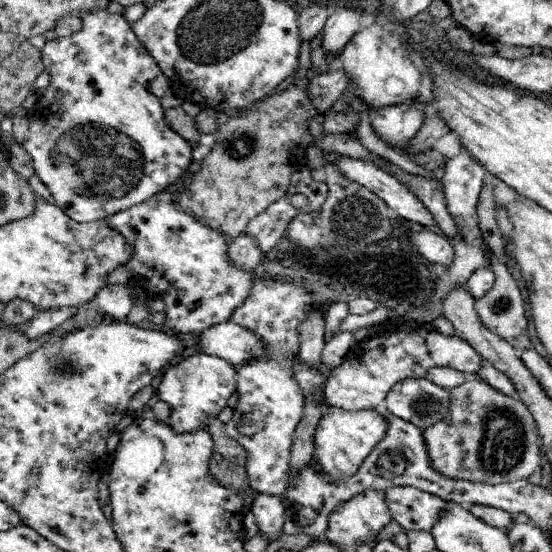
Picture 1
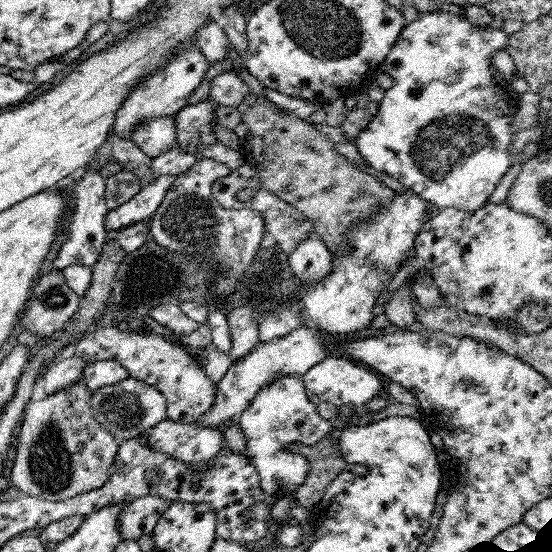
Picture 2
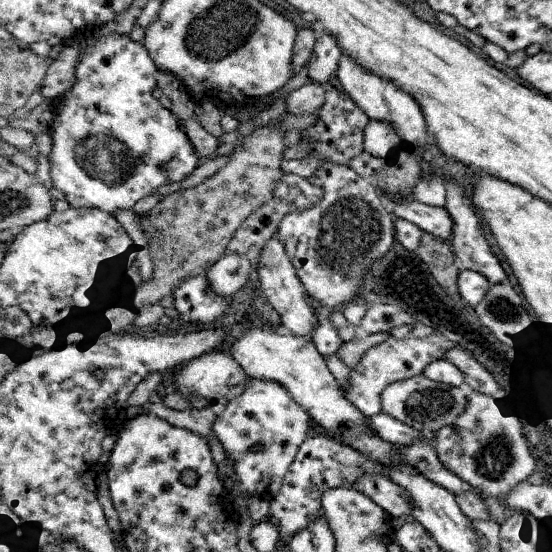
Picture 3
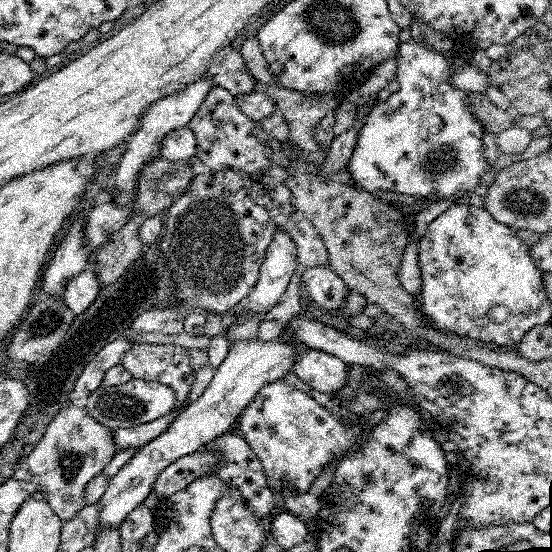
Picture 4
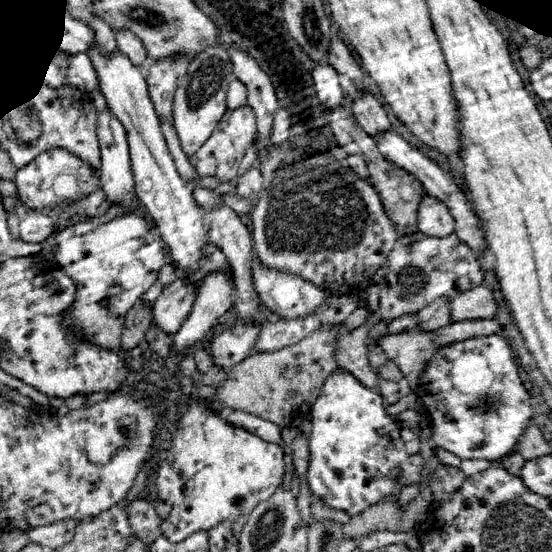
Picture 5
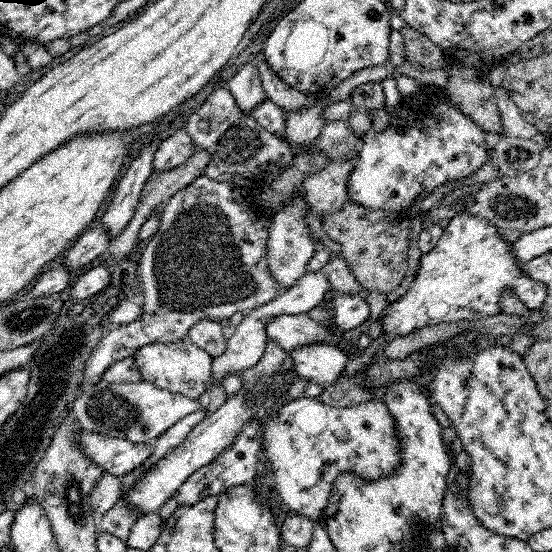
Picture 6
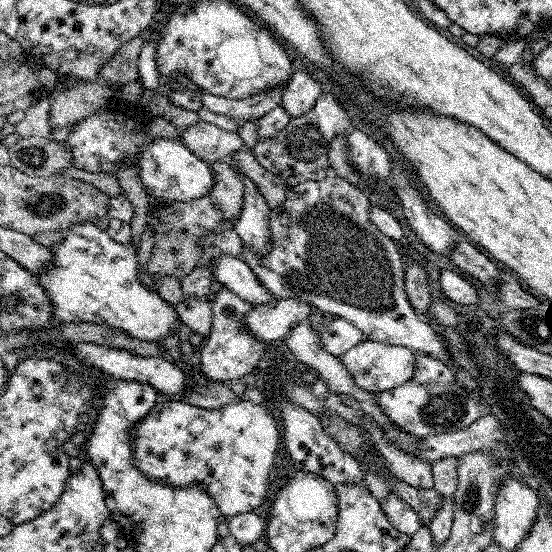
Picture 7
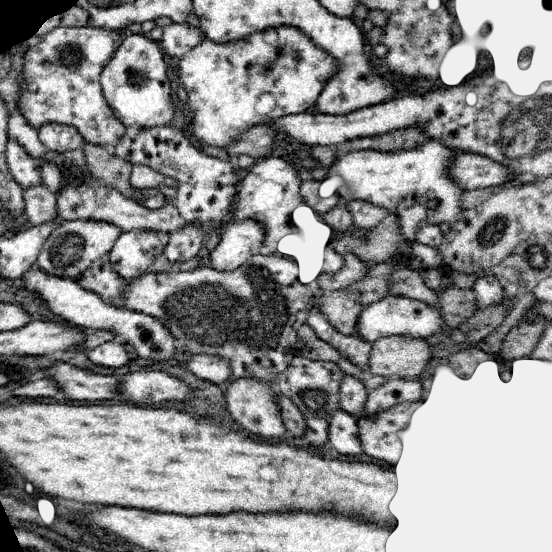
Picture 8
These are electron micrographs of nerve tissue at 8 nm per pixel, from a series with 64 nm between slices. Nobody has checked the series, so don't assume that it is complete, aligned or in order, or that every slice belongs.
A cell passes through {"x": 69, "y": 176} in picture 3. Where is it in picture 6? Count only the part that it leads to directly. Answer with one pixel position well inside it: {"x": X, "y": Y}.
{"x": 430, "y": 143}

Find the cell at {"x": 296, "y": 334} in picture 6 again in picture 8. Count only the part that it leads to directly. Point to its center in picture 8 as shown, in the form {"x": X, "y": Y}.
{"x": 238, "y": 242}

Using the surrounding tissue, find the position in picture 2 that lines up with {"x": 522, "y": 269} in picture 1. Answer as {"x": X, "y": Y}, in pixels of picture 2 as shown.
{"x": 34, "y": 262}

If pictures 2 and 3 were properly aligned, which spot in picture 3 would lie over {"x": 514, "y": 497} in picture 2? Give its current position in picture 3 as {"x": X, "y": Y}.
{"x": 29, "y": 499}

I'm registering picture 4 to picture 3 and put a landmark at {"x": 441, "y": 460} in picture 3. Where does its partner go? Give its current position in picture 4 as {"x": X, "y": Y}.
{"x": 112, "y": 455}

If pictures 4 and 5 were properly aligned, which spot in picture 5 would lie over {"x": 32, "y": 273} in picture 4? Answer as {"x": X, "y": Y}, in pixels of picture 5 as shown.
{"x": 357, "y": 44}

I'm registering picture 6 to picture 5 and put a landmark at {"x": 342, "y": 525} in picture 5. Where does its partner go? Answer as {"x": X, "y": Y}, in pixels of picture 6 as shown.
{"x": 500, "y": 139}

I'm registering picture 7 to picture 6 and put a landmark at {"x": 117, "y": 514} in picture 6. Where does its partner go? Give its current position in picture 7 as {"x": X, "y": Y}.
{"x": 434, "y": 501}

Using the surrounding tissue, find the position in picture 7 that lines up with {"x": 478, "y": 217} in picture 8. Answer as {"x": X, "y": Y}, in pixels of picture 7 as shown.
{"x": 61, "y": 222}

